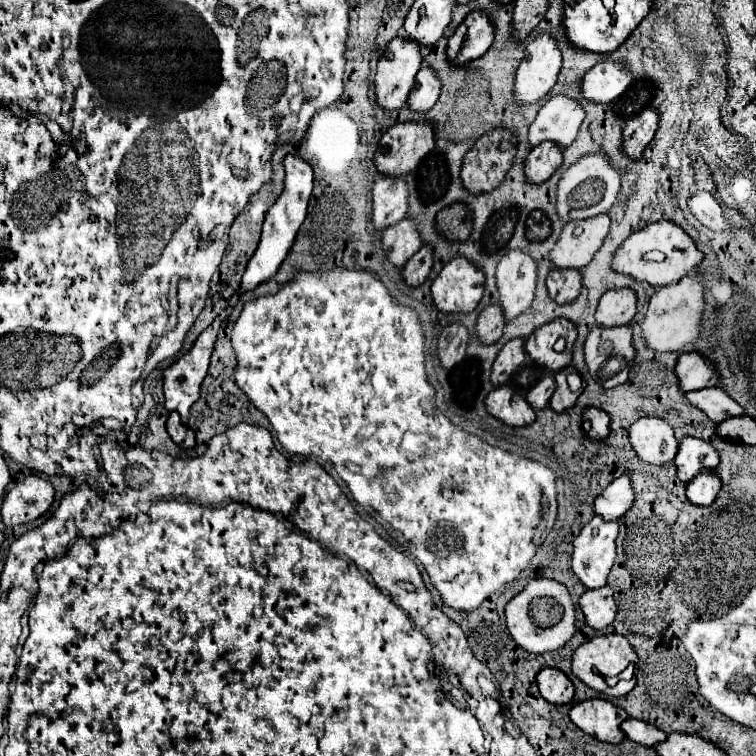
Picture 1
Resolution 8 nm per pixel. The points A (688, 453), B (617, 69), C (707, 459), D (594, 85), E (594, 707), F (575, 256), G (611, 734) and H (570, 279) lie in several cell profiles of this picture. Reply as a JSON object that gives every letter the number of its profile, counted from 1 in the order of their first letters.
{"A":1,"B":2,"C":1,"D":2,"E":3,"F":4,"G":3,"H":5}

